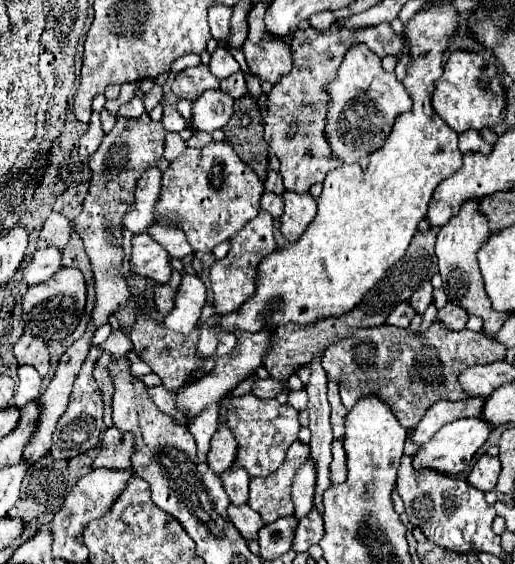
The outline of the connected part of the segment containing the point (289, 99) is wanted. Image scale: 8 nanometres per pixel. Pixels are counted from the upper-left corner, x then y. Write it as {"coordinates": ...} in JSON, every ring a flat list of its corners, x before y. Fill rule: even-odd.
{"coordinates":[[332,24,332,28,324,32,316,32,314,28,296,30,292,38,292,54,294,68,288,76,284,76,278,84,274,84,272,92,266,100,266,116,264,116,264,138,270,150,280,160,280,174,284,178,284,188,292,192,306,192,310,184,324,182,324,176,342,166,342,160,330,156,330,144,324,134,326,116,328,116,328,92,326,84,330,84,338,76,338,68,342,64,344,52,356,42,368,42,370,50,380,58,396,56,402,52,402,40,390,28,390,24,380,24,376,28,360,28,348,30],[294,126,294,134,290,136,290,128]]}

